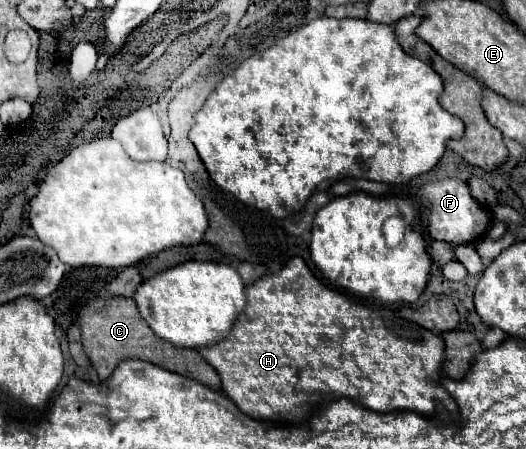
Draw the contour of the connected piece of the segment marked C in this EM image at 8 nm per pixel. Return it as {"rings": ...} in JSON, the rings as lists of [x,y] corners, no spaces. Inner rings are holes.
{"rings":[[[112,297],[112,299],[88,301],[80,309],[80,329],[82,329],[84,349],[94,369],[98,371],[100,381],[106,381],[122,359],[136,357],[152,365],[158,365],[162,369],[168,369],[172,373],[178,373],[186,379],[194,379],[214,391],[220,391],[218,373],[202,359],[202,355],[196,349],[174,349],[174,345],[162,341],[162,337],[154,337],[152,329],[146,325],[146,321],[142,321],[142,315],[138,313],[138,307],[132,299]]]}

